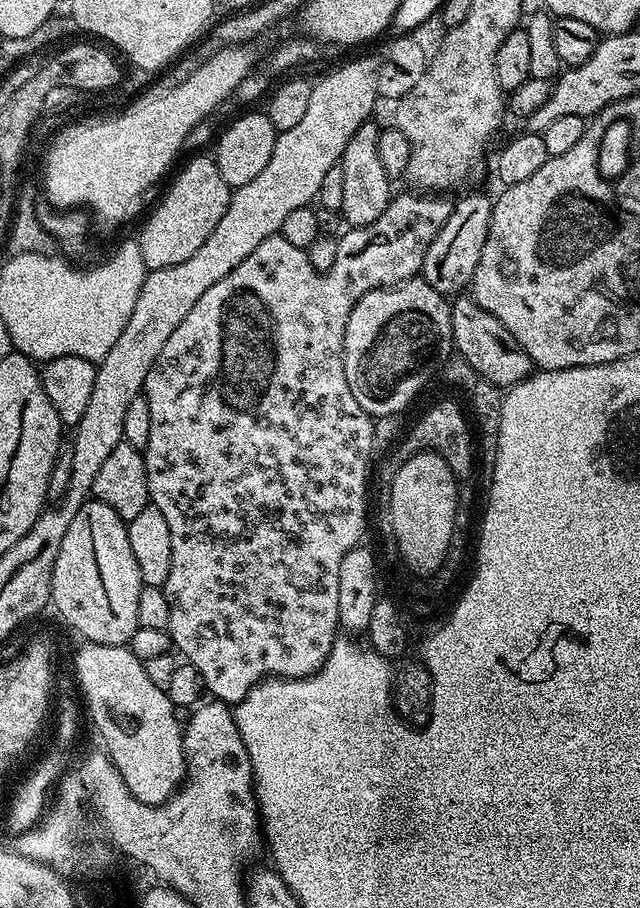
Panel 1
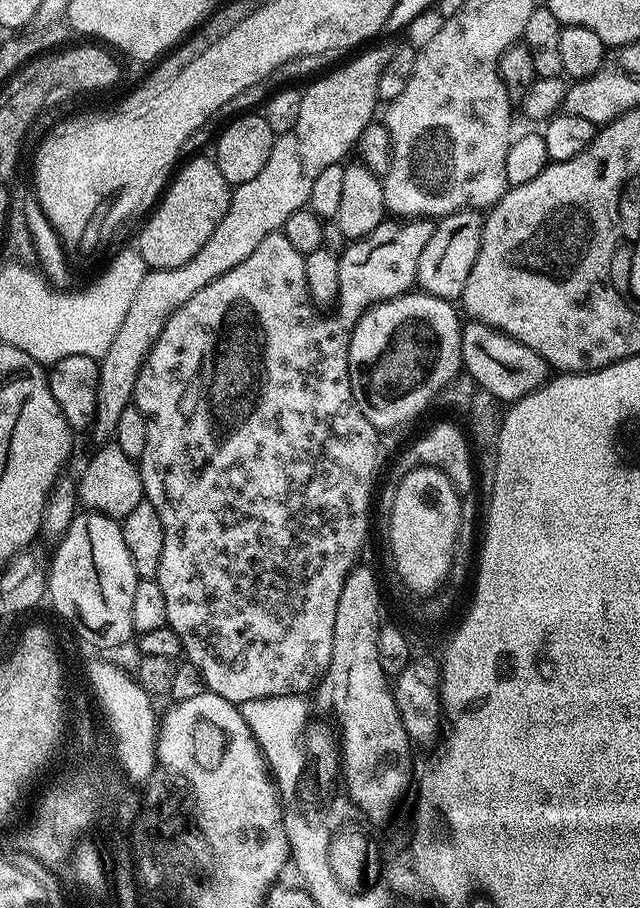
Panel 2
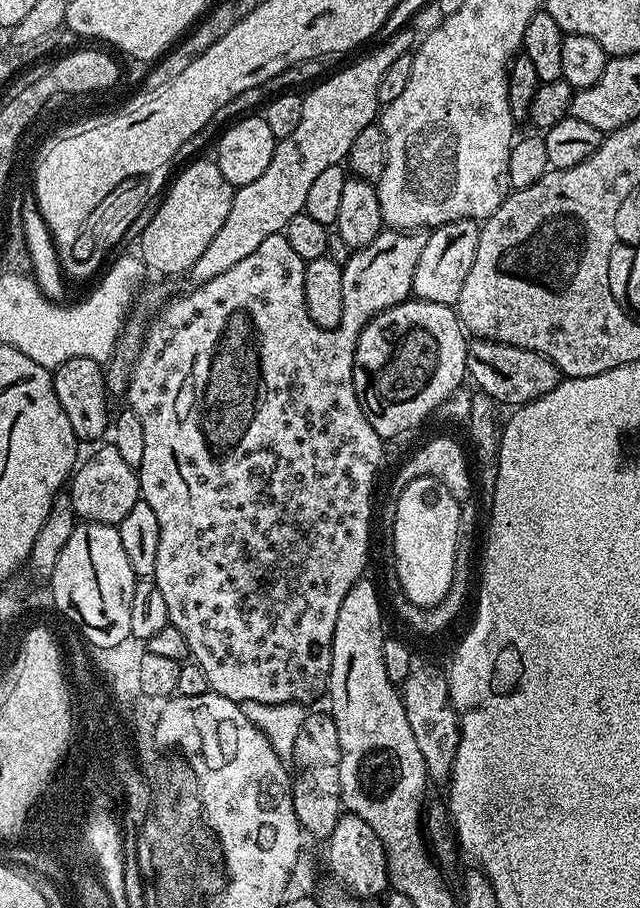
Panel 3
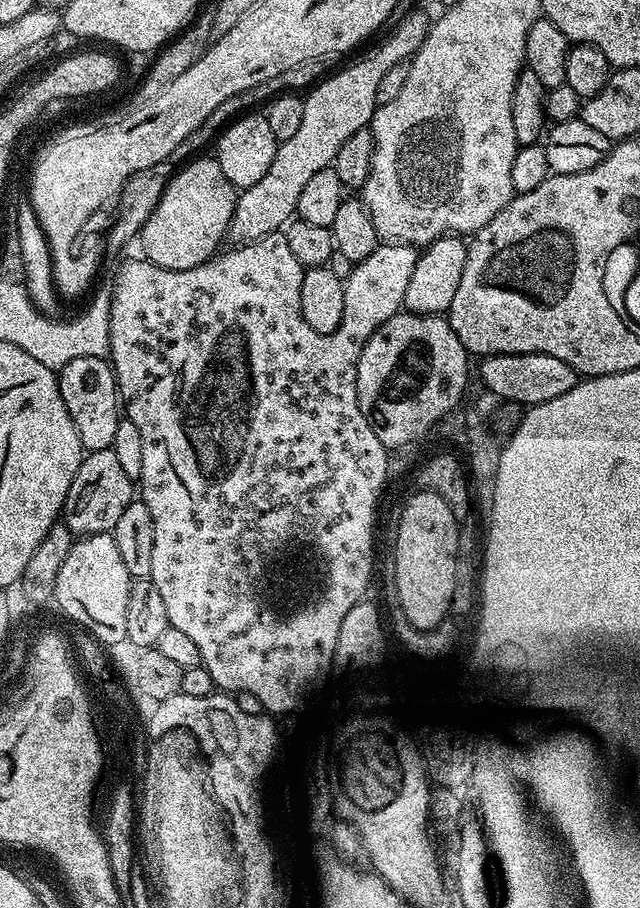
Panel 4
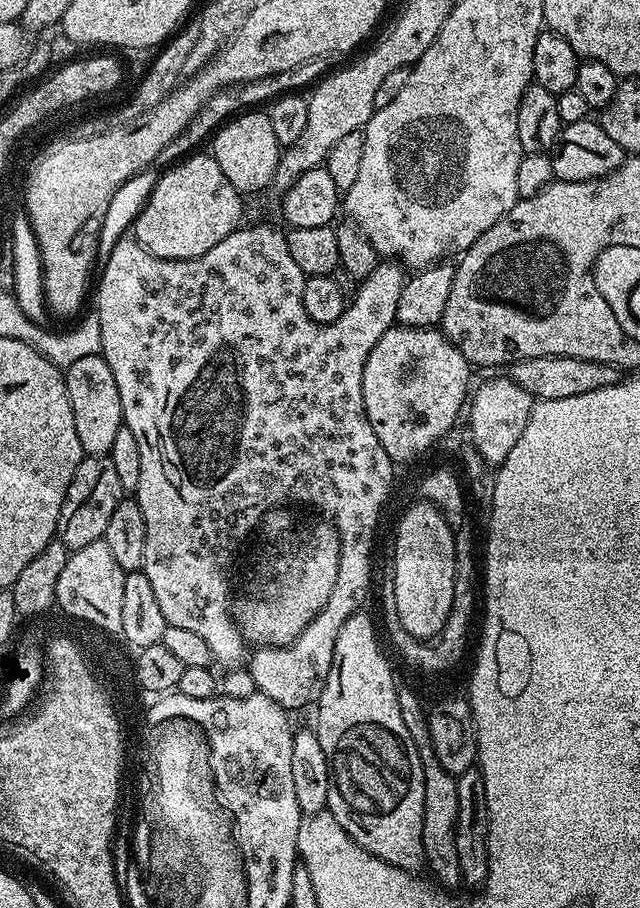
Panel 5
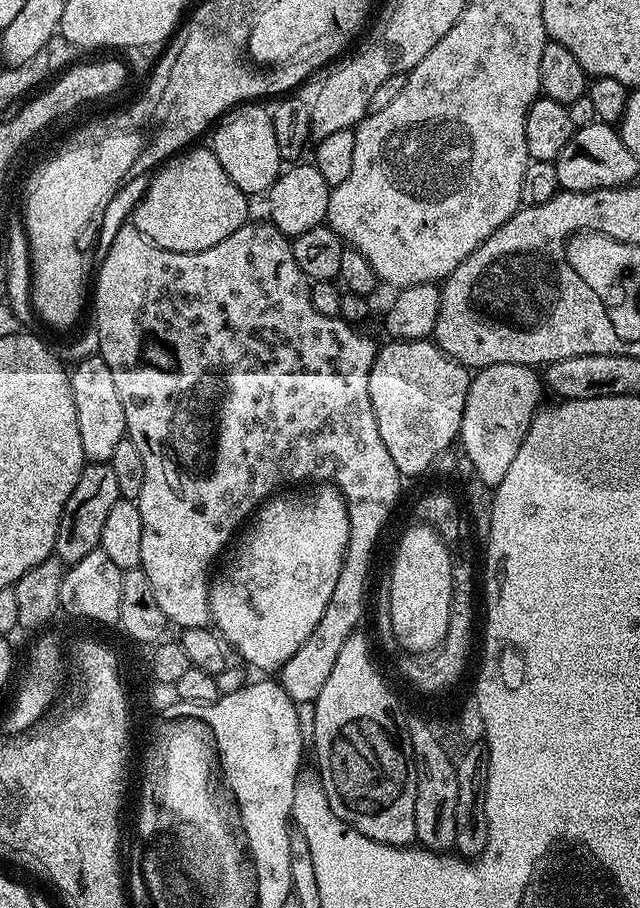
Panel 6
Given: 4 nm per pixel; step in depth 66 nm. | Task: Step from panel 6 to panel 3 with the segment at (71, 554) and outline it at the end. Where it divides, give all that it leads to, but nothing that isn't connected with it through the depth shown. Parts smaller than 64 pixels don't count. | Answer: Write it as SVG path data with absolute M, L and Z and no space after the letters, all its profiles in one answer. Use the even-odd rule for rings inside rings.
M111 442L101 443L100 446L101 448L85 464L83 461L70 477L72 508L81 521L119 526L122 518L126 518L130 509L142 499L140 478L137 469L132 468L130 462L123 460L122 454L114 450Z

